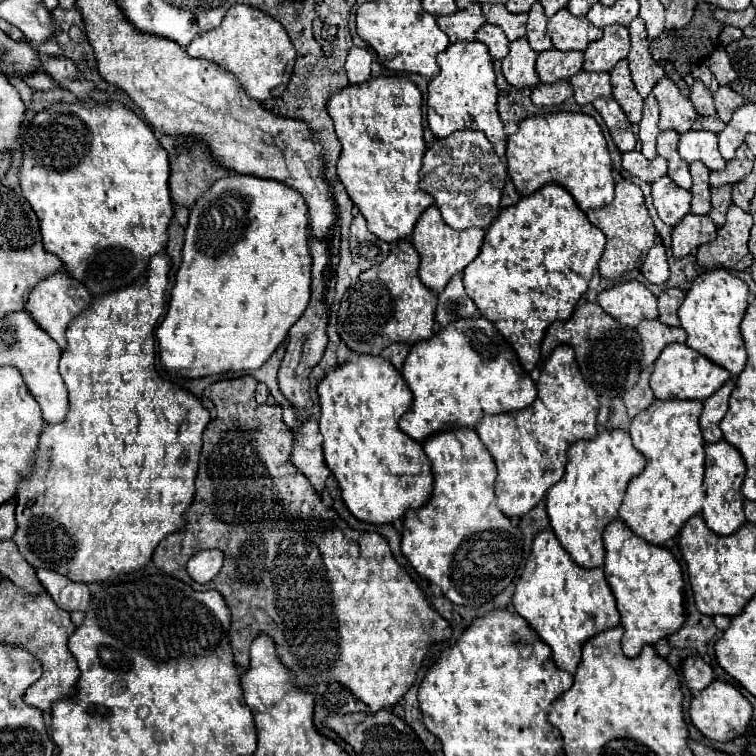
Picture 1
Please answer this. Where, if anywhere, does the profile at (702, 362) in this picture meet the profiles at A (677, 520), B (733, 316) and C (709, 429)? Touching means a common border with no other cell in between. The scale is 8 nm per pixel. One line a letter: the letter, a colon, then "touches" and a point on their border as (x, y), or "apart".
A: touches (678, 398)
B: touches (709, 358)
C: touches (717, 390)

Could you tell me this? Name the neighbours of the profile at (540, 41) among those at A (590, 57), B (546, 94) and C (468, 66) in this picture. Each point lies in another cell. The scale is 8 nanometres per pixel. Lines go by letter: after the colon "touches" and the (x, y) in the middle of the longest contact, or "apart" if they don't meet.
A: apart
B: apart
C: apart

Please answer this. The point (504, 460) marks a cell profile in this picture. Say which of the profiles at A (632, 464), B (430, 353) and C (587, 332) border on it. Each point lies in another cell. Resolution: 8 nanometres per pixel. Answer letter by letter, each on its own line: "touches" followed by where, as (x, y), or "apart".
A: touches (566, 461)
B: touches (513, 410)
C: touches (558, 345)

